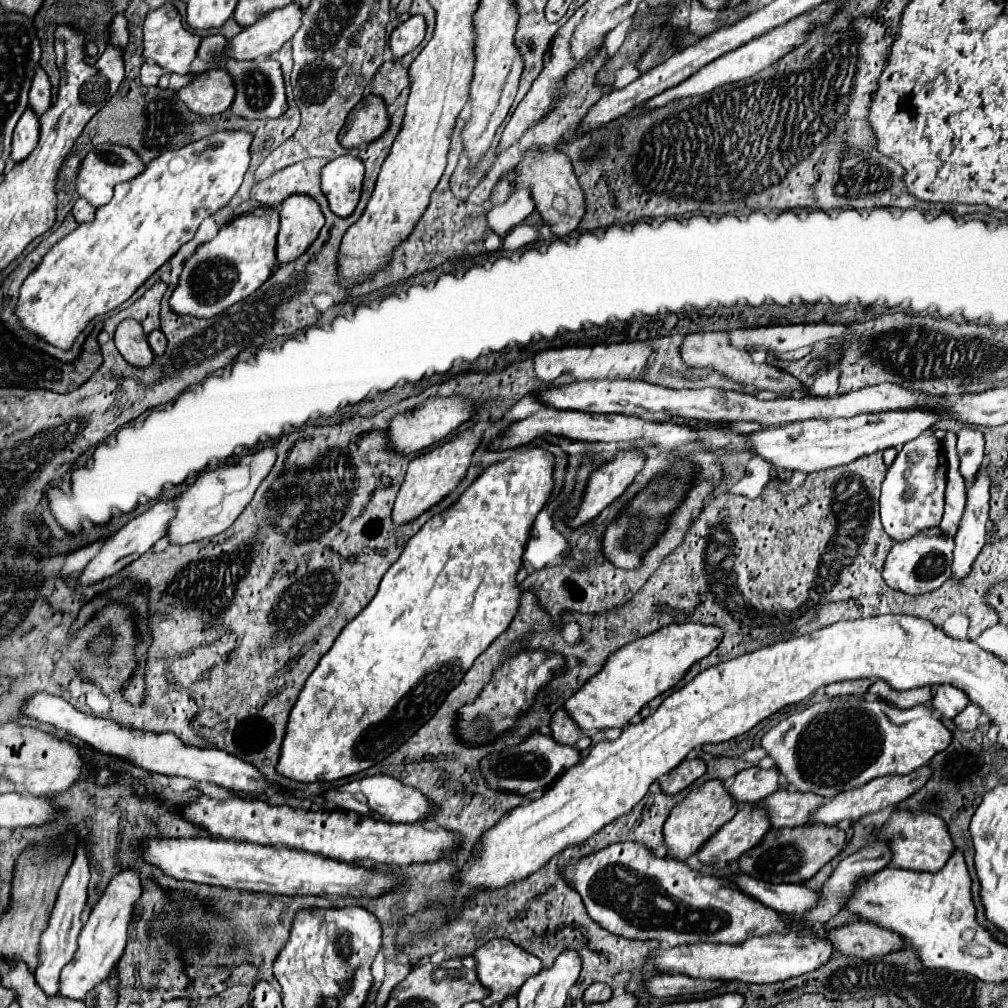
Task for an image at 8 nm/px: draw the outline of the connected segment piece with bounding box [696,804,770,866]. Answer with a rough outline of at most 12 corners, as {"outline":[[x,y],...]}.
{"outline":[[744,804],[706,840],[704,866],[736,862],[762,840],[766,810]]}

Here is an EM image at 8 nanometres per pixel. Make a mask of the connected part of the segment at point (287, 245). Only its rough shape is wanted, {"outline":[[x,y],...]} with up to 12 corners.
{"outline":[[292,194],[280,208],[278,264],[296,260],[324,226],[318,202]]}

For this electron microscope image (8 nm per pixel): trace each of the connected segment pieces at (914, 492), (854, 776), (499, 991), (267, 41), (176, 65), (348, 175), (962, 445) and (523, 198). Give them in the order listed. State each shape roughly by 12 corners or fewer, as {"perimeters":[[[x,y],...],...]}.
{"perimeters":[[[934,434],[904,444],[882,482],[894,540],[938,526],[946,456]],[[842,696],[760,746],[790,786],[832,798],[910,774],[950,744],[928,706]],[[490,940],[476,948],[478,980],[490,990],[484,1006],[516,994],[542,962]],[[302,4],[258,18],[228,44],[236,60],[270,56],[302,26]],[[172,4],[148,12],[144,58],[190,74],[200,36]],[[340,156],[322,168],[322,192],[342,218],[358,204],[364,164]],[[974,426],[958,432],[960,474],[970,486],[984,462],[984,436]],[[516,190],[488,212],[488,226],[506,234],[534,210],[530,190]]]}

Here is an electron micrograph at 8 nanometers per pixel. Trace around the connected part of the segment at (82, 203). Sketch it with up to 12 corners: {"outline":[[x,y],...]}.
{"outline":[[78,198],[72,214],[76,222],[94,220],[96,208]]}

